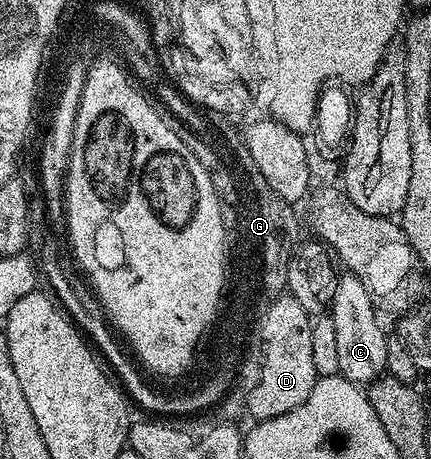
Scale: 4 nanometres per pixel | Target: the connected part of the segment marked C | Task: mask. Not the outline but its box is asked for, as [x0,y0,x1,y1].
[328,271,388,385]

